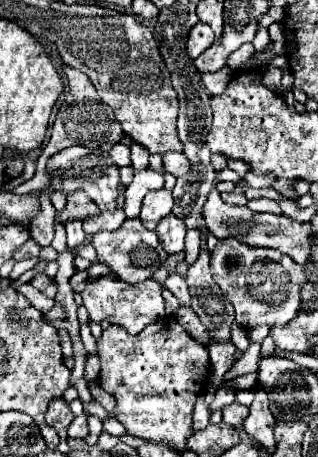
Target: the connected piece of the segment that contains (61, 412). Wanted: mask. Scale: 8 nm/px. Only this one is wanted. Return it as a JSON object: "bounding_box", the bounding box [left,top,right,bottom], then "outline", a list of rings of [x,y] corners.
{"bounding_box":[46,397,74,431],"outline":[[[62,397],[50,401],[48,411],[46,411],[46,423],[50,427],[54,427],[56,431],[62,431],[62,429],[66,429],[72,423],[72,419],[74,419],[74,415],[70,411],[68,401],[64,401]]]}

